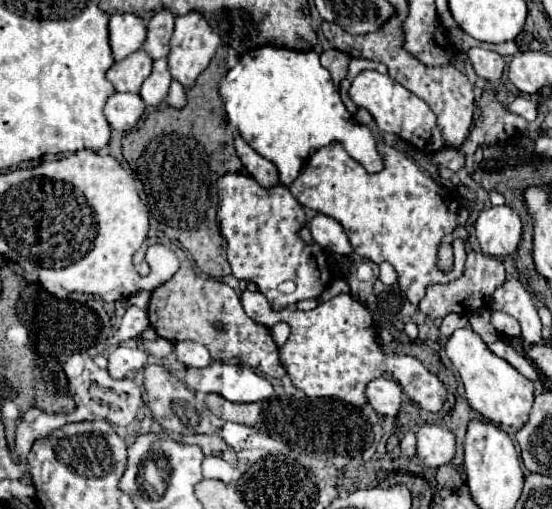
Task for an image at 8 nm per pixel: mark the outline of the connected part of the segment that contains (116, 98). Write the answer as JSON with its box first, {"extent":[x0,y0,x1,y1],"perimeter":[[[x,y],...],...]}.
{"extent":[104,93,144,131],"perimeter":[[[112,93],[104,105],[104,115],[112,129],[128,131],[144,111],[144,101],[136,93]]]}

